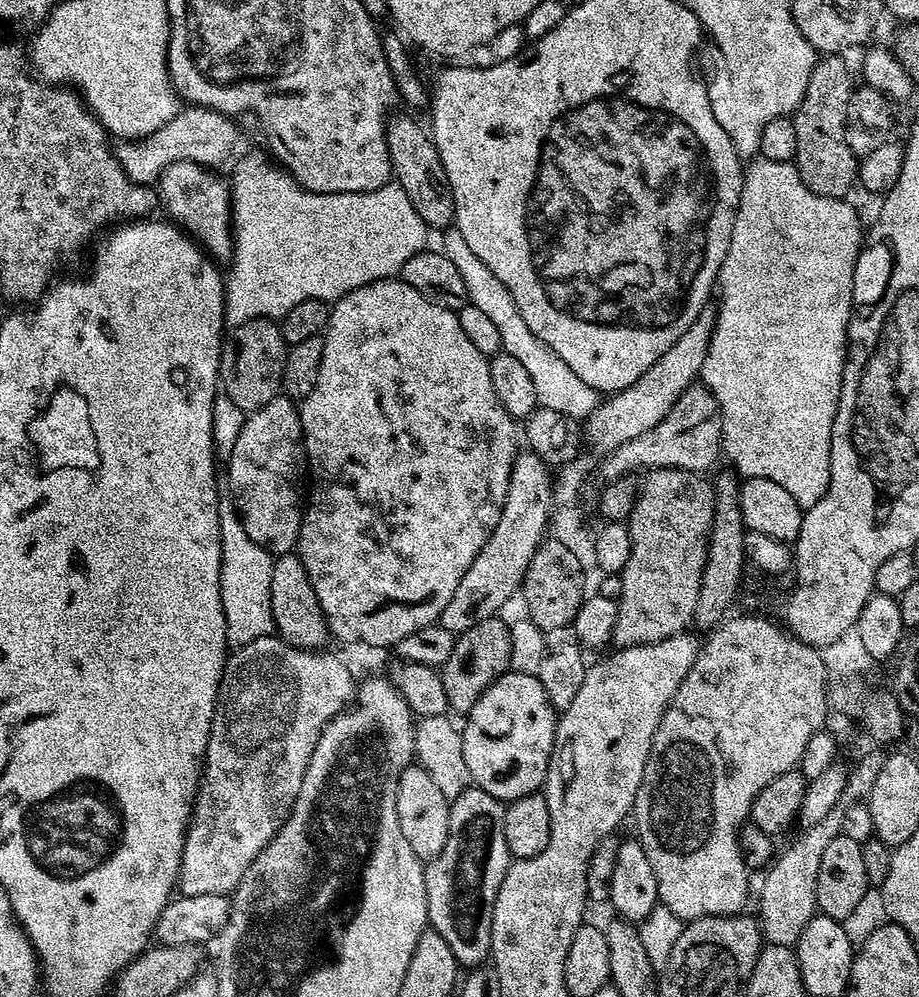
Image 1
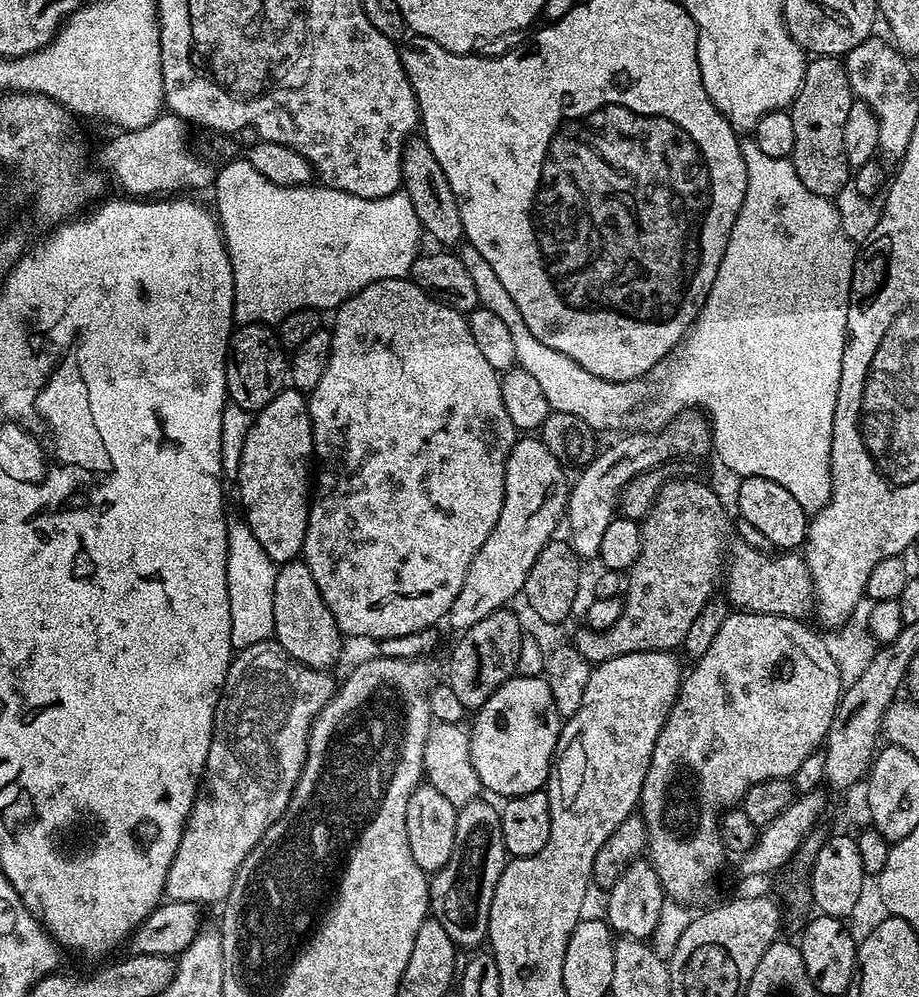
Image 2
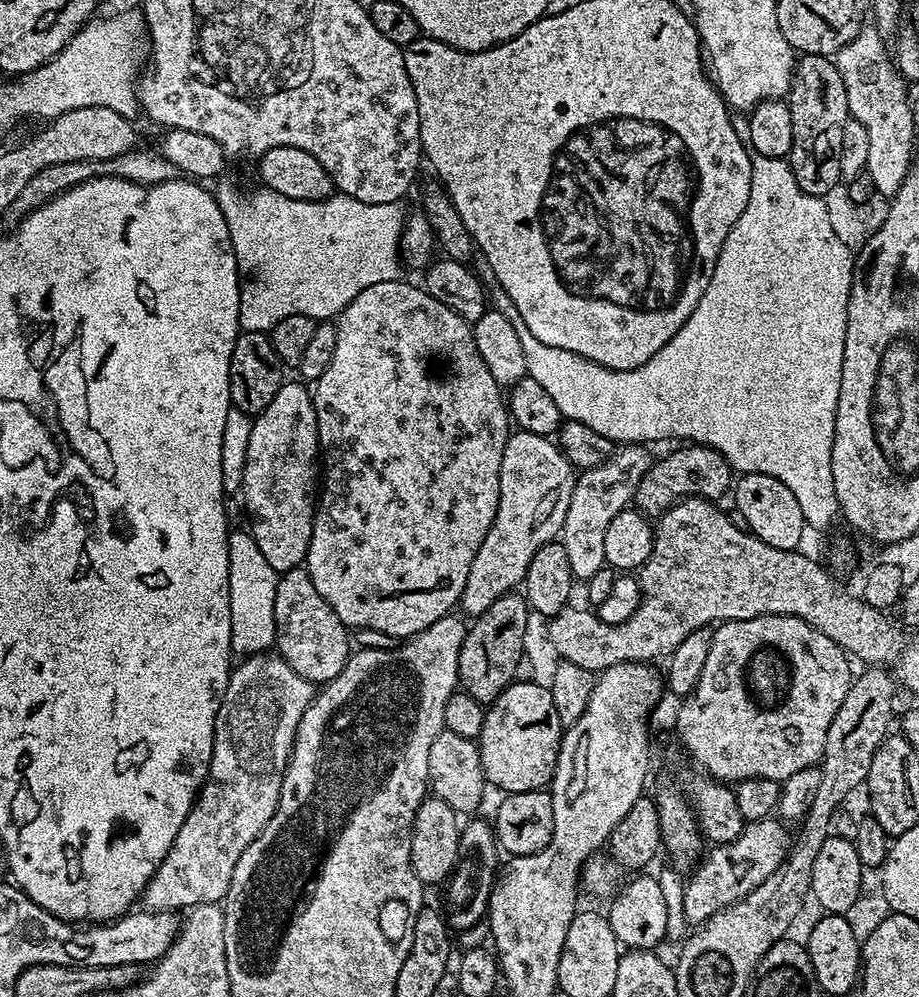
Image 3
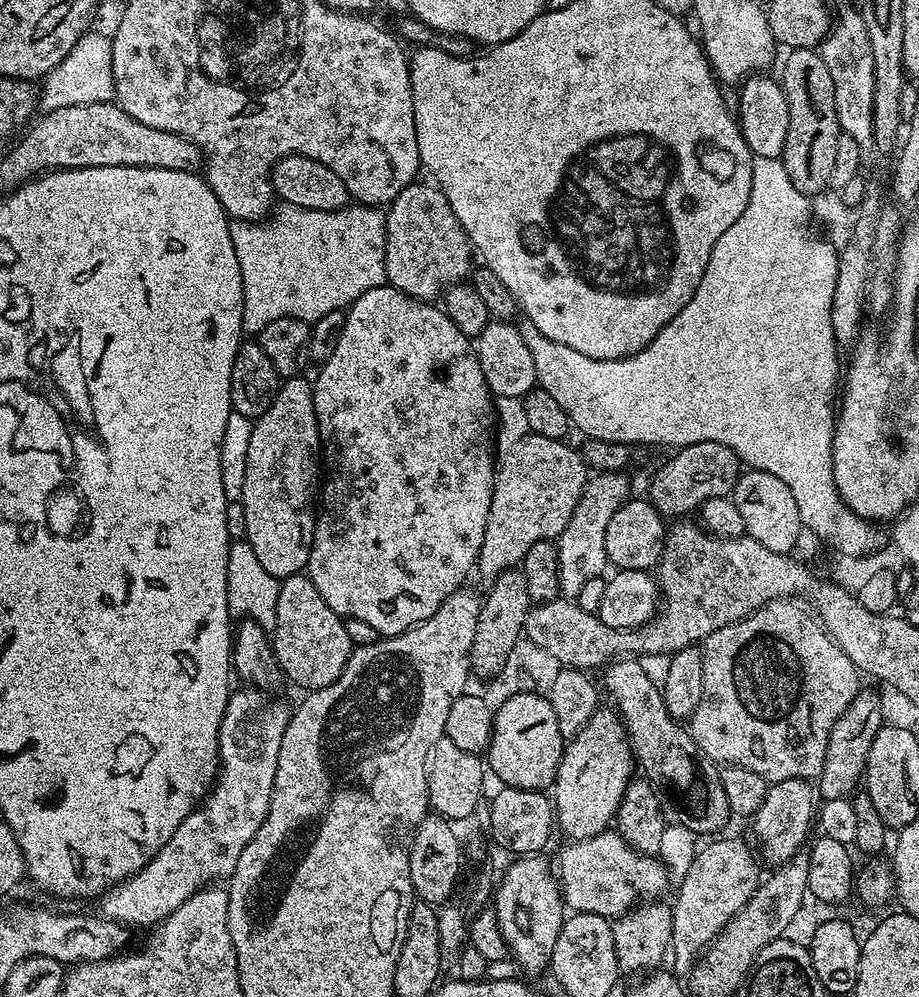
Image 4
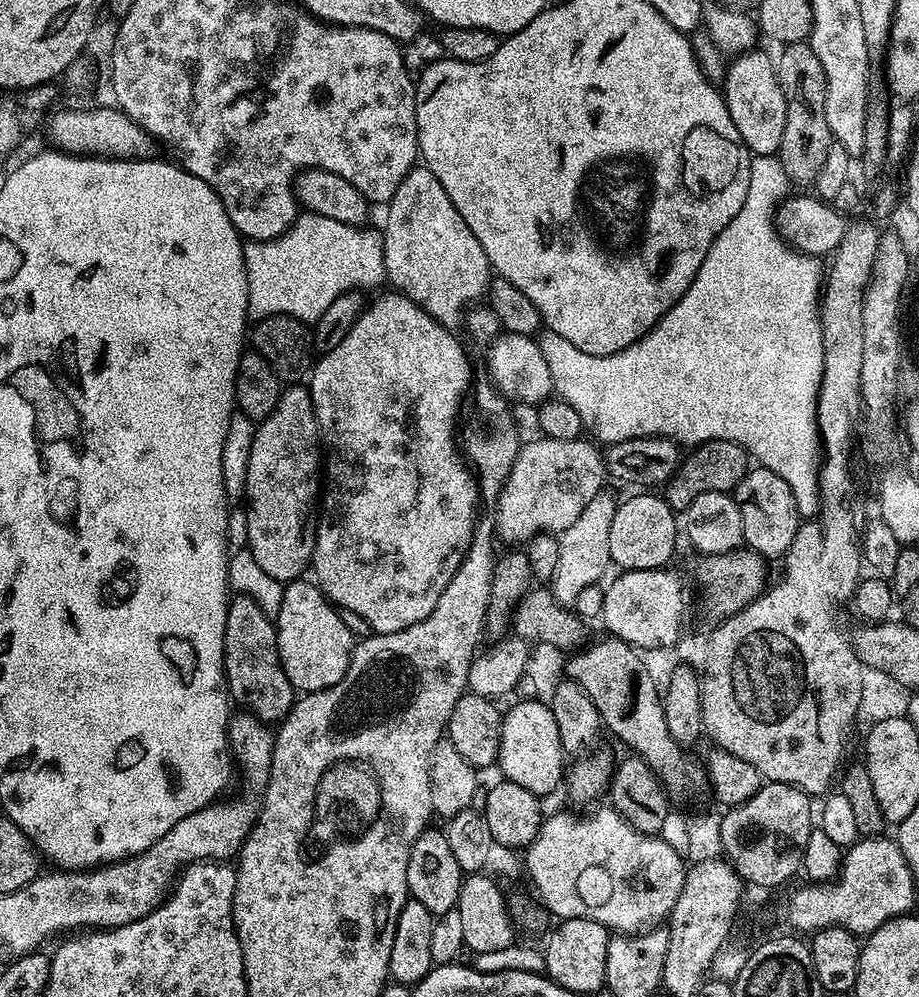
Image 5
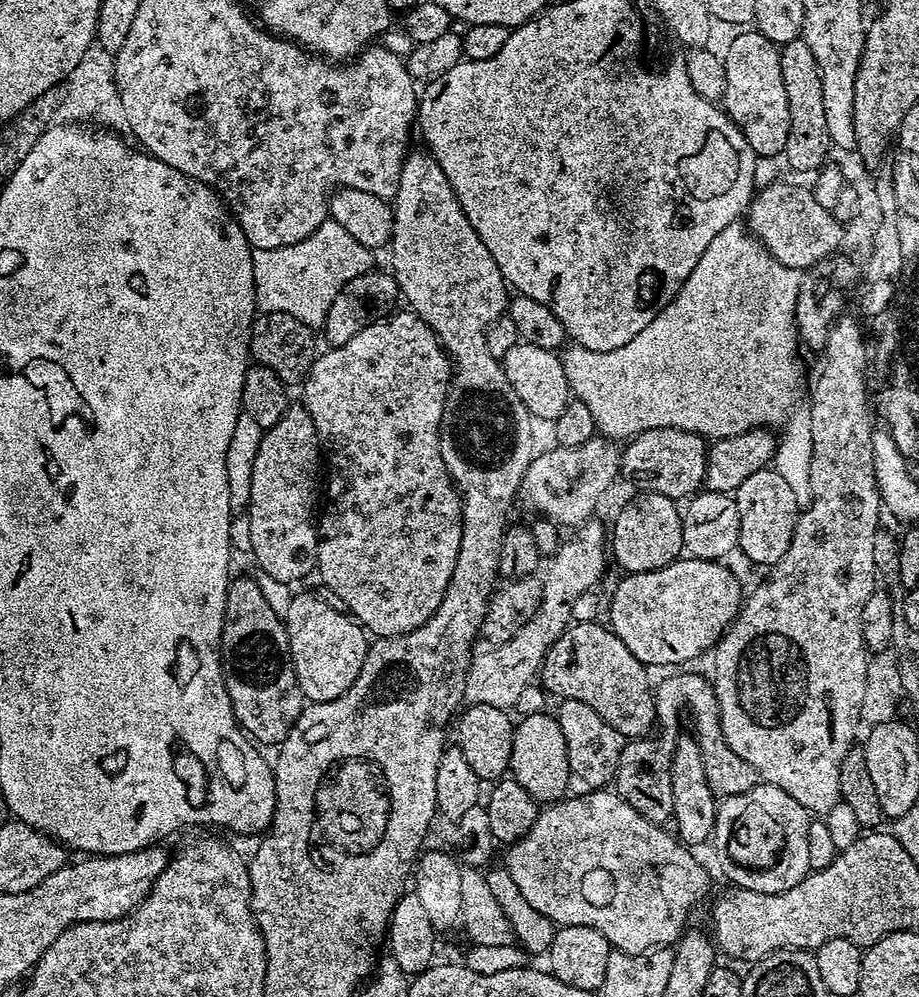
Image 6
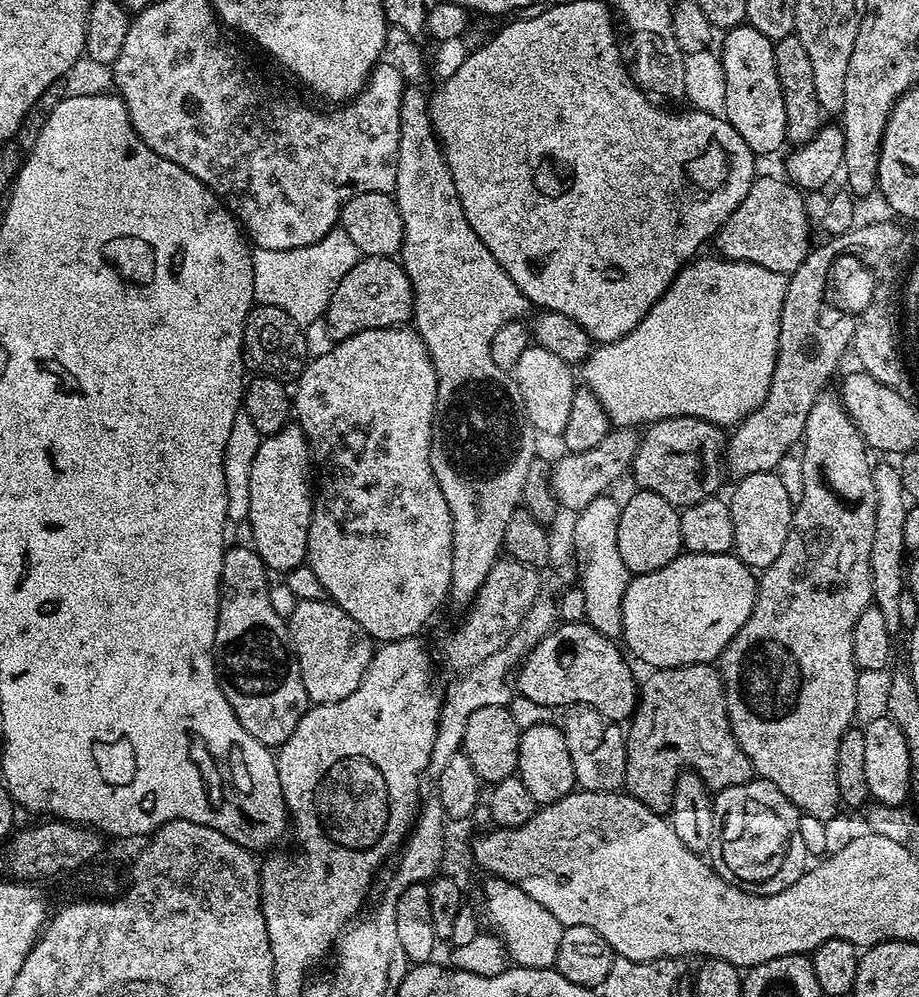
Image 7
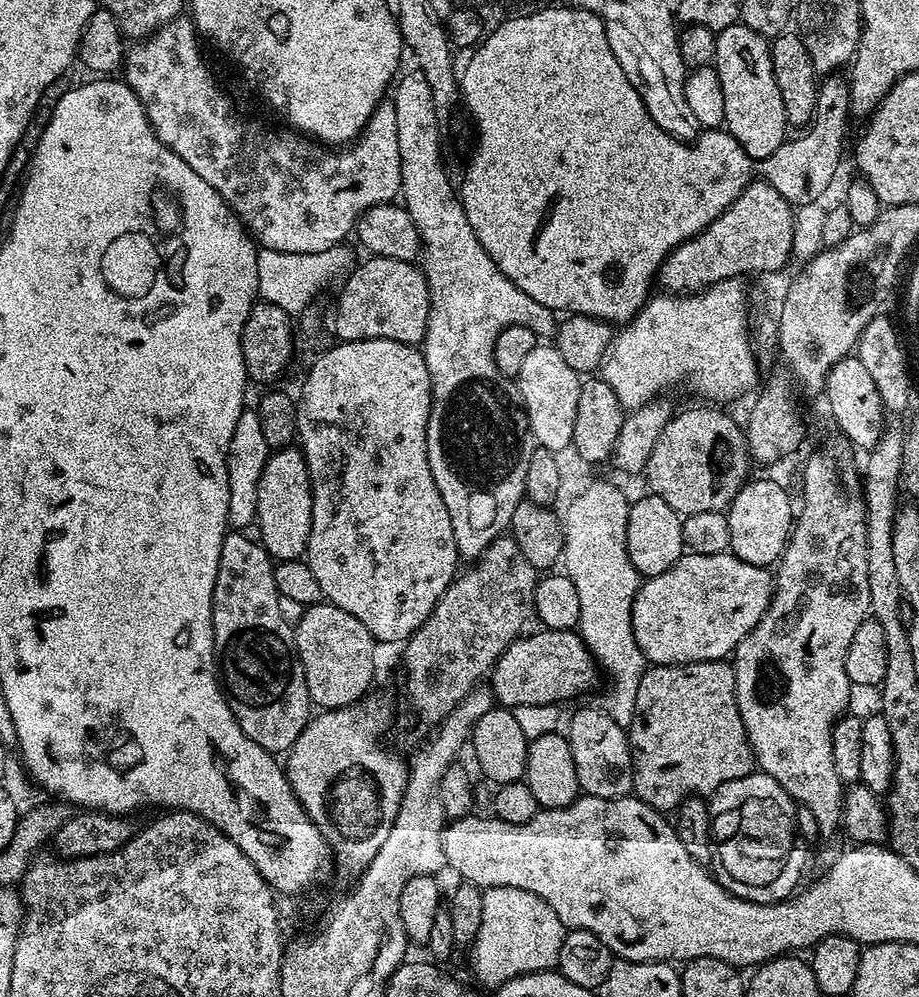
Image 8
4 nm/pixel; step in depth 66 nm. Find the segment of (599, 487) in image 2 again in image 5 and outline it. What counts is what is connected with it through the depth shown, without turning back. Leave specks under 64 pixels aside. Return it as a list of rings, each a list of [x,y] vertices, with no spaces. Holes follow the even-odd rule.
[[[602,490],[590,498],[586,510],[570,522],[570,526],[558,536],[558,566],[550,581],[552,599],[558,604],[572,606],[586,586],[600,584],[612,564],[610,558],[610,522],[616,513],[617,497]]]

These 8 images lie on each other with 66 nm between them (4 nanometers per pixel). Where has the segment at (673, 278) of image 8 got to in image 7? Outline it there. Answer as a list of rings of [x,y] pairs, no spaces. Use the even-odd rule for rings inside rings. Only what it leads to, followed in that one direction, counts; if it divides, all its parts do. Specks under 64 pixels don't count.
[[[757,175],[756,179],[752,181],[746,198],[742,198],[738,210],[734,210],[734,214],[730,214],[730,218],[718,233],[718,241],[720,240],[719,255],[726,260],[750,262],[758,266],[766,266],[766,270],[785,274],[791,274],[798,270],[798,266],[808,256],[814,244],[811,228],[813,225],[810,223],[804,199],[801,189],[787,179],[781,178],[779,180],[776,176]]]

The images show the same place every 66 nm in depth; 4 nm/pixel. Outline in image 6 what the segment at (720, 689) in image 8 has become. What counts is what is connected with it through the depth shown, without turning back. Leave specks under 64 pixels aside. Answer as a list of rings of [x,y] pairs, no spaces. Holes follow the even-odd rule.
[[[676,670],[673,676],[665,678],[654,688],[656,697],[656,723],[660,733],[649,734],[643,738],[632,738],[625,743],[622,754],[618,758],[618,770],[614,781],[614,790],[626,803],[634,808],[642,818],[661,826],[672,820],[672,787],[670,786],[670,766],[672,752],[676,748],[676,737],[682,731],[680,711],[689,708],[692,720],[696,723],[694,735],[700,742],[702,758],[709,774],[720,775],[718,792],[721,797],[734,794],[746,794],[758,783],[758,769],[750,766],[730,746],[726,746],[726,738],[720,725],[720,703],[712,689],[712,681],[707,675],[699,676],[696,672]],[[667,822],[667,823],[666,823]]]

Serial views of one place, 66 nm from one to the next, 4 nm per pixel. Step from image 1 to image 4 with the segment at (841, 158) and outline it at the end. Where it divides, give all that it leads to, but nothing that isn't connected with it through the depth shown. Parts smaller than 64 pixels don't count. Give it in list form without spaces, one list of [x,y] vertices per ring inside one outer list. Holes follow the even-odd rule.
[[[816,48],[791,49],[784,60],[784,69],[778,75],[779,83],[786,94],[786,102],[790,106],[790,130],[786,130],[786,146],[782,157],[786,166],[786,174],[790,174],[790,182],[798,186],[805,196],[812,198],[817,192],[828,188],[830,173],[834,171],[834,157],[838,150],[838,138],[842,135],[838,114],[835,113],[834,83],[830,78],[829,67],[823,61]]]

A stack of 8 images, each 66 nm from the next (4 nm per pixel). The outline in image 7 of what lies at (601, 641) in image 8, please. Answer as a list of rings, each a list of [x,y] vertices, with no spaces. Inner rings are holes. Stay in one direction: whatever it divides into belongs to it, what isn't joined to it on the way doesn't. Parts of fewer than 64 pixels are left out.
[[[612,494],[599,496],[575,513],[576,525],[572,528],[572,544],[580,555],[578,587],[585,595],[584,620],[591,628],[611,638],[621,635],[622,594],[626,594],[626,586],[630,579],[626,562],[622,562],[622,554],[618,554],[620,510],[621,505],[618,500],[616,504]]]

